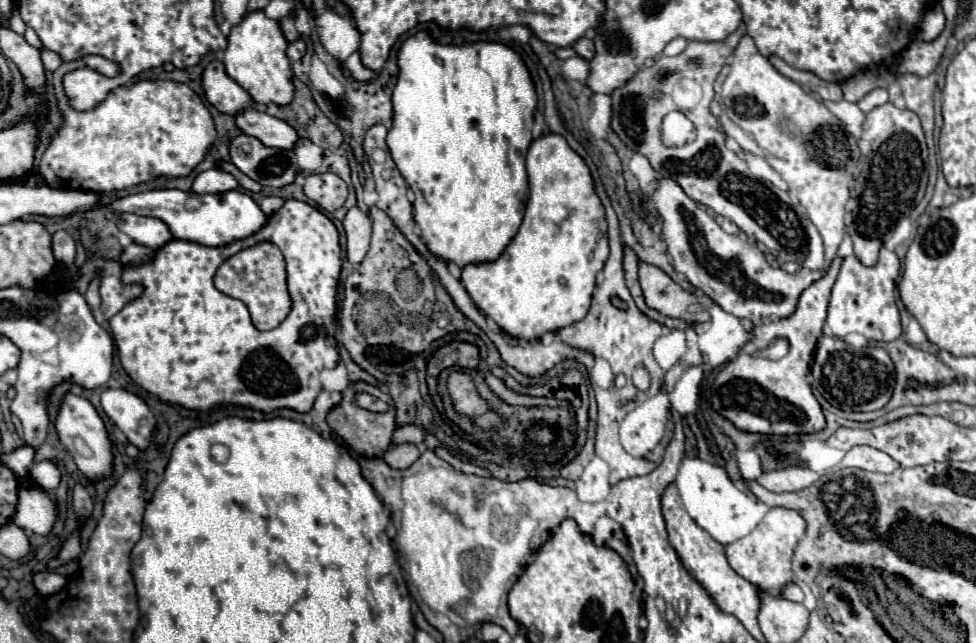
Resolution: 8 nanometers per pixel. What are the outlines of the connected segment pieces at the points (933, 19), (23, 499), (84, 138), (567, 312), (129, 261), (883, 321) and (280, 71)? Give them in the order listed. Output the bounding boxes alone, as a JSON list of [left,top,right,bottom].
[[919,5,945,41],[13,489,57,535],[39,55,217,193],[461,133,609,341],[121,243,153,265],[827,249,901,341],[225,11,293,105]]

